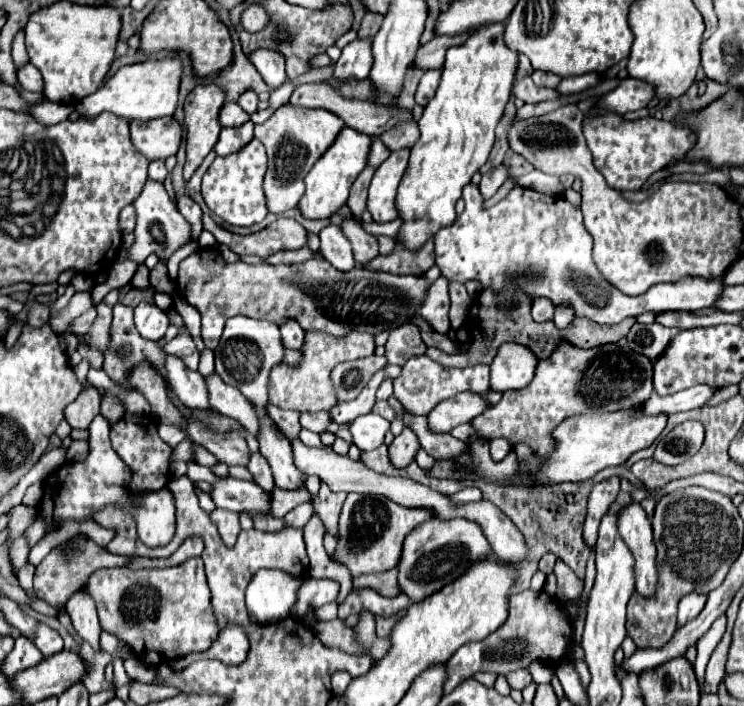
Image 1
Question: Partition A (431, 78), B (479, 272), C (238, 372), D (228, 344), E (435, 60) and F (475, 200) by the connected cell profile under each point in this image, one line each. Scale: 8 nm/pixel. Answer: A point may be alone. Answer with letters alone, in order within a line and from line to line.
A
B F
C D
E

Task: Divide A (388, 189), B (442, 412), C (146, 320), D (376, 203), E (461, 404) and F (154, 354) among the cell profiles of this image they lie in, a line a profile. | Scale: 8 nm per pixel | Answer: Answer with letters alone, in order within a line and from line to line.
A D
B E
C
F

